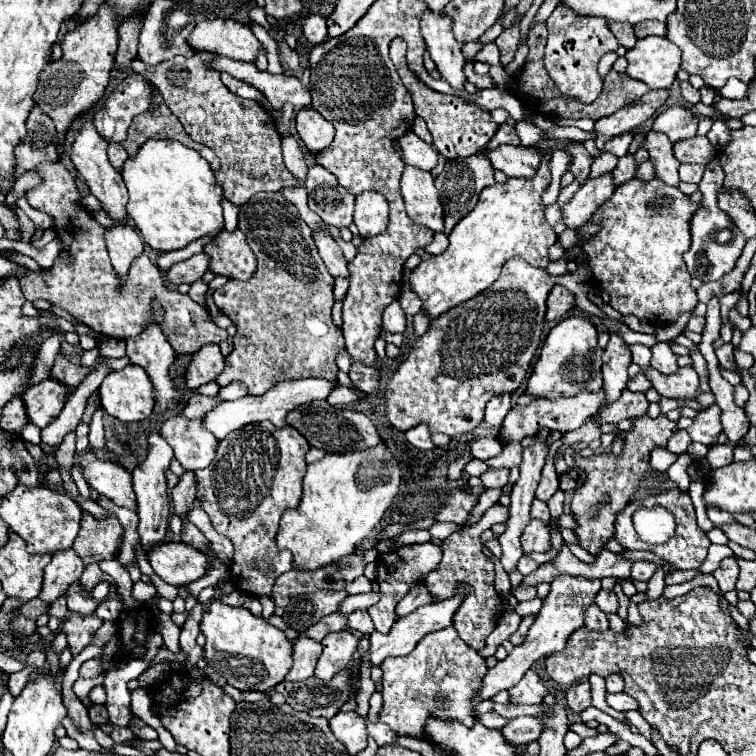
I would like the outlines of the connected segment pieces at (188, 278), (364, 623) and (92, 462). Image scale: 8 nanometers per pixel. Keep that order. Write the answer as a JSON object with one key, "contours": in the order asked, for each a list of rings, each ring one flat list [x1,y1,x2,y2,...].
{"contours":[[[201,254,191,256,189,260,183,262,175,262,169,270,167,270,167,278,171,284,179,286,179,284,193,284,195,280,201,280,203,274,209,268,209,258]],[[355,610,355,612,351,612,349,614,349,624,351,624,351,628,359,630,361,634,371,634,375,630,367,610]],[[87,450,83,456,75,456,75,462,83,464,83,474,91,488,95,488,101,496,109,498,113,504,135,512,131,474,121,464,115,466,113,462,101,462,91,454,91,450]]]}

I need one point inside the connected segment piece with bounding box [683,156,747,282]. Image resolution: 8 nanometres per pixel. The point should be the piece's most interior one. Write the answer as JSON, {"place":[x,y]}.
{"place":[717,244]}

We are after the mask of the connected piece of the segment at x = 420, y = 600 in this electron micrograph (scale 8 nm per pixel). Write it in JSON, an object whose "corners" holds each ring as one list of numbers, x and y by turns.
{"corners":[[411,586,411,590,407,592,407,596,397,604,397,618,403,618,407,614,411,614,413,610,417,610,419,606,425,606,431,602,431,594,427,592,427,588,423,586]]}

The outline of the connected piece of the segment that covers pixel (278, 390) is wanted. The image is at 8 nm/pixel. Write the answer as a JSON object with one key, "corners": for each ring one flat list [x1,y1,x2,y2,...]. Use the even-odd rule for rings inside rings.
{"corners":[[305,378,305,380,279,382,279,384,275,384,275,388,267,390,261,396,243,396,239,400,219,404,215,410,211,410,203,418,203,428,211,430,217,440,223,440,229,432,233,432,233,430,237,430,245,424,255,424,255,422,263,422,263,420,269,420,277,428,283,428,283,426,287,426,285,418,291,412,291,408,297,408,299,404,309,404,313,400,325,400,335,388,337,388,337,384,333,384,329,380,323,380,323,378]]}

